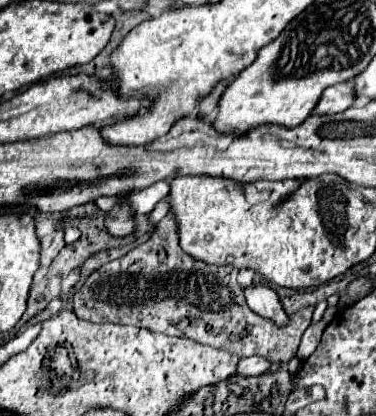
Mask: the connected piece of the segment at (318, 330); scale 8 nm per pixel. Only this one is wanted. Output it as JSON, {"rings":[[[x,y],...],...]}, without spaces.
{"rings":[[[327,307],[323,319],[321,319],[319,323],[307,327],[307,331],[303,333],[303,339],[301,339],[301,345],[299,345],[299,351],[297,351],[297,357],[299,357],[301,361],[305,361],[305,357],[309,357],[309,355],[313,353],[313,349],[319,345],[319,341],[321,341],[321,333],[323,333],[325,325],[333,319],[335,311],[337,311],[337,307]]]}

